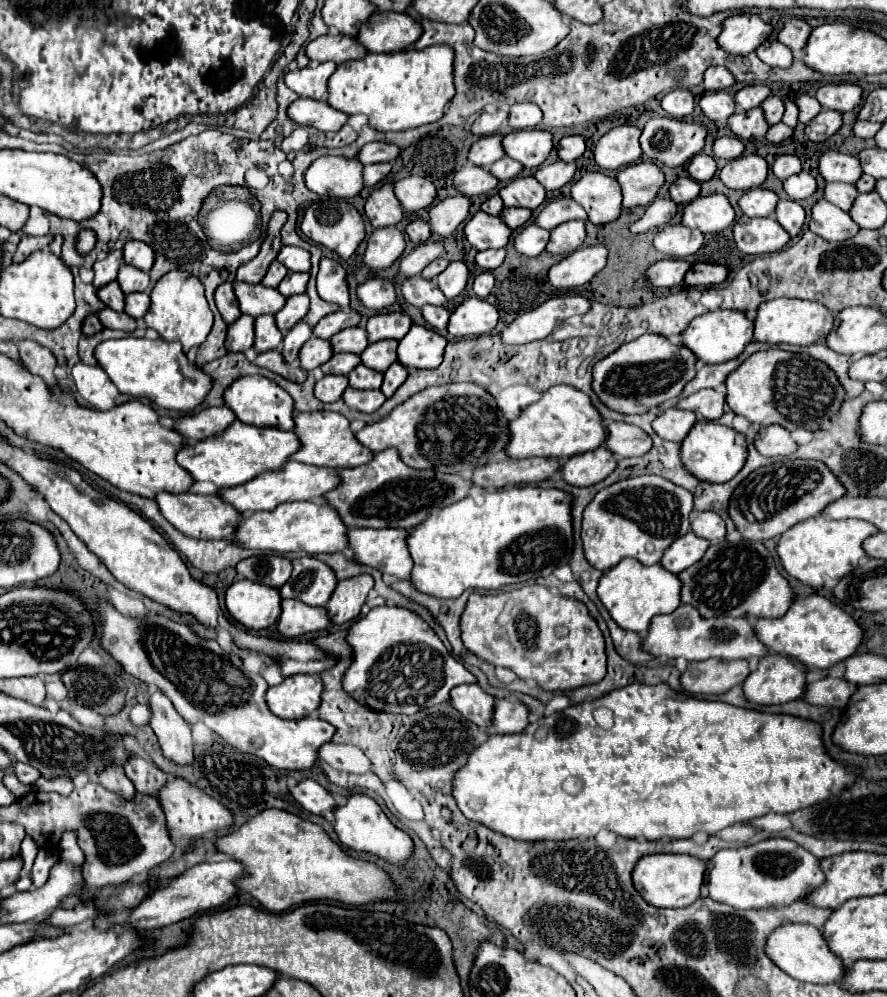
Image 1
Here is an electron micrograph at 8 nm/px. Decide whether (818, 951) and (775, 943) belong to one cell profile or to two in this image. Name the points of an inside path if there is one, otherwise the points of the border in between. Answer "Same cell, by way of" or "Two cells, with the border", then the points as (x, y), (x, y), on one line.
Same cell, by way of (797, 948)

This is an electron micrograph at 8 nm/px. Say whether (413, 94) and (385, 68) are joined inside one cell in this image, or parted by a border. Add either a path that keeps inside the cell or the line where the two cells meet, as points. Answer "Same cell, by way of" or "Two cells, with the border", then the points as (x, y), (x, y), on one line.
Same cell, by way of (394, 92)

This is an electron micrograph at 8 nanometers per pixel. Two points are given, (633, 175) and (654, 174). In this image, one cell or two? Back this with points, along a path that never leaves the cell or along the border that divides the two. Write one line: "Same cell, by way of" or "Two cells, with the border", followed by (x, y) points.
Same cell, by way of (644, 175)

